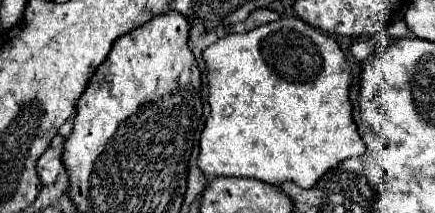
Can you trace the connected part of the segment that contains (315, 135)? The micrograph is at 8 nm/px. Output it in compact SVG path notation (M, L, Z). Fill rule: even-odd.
M295 16L257 26L243 34L227 34L203 50L209 78L211 114L205 122L197 164L207 176L245 176L279 186L285 180L311 188L339 162L365 154L349 100L351 64L339 42Z

